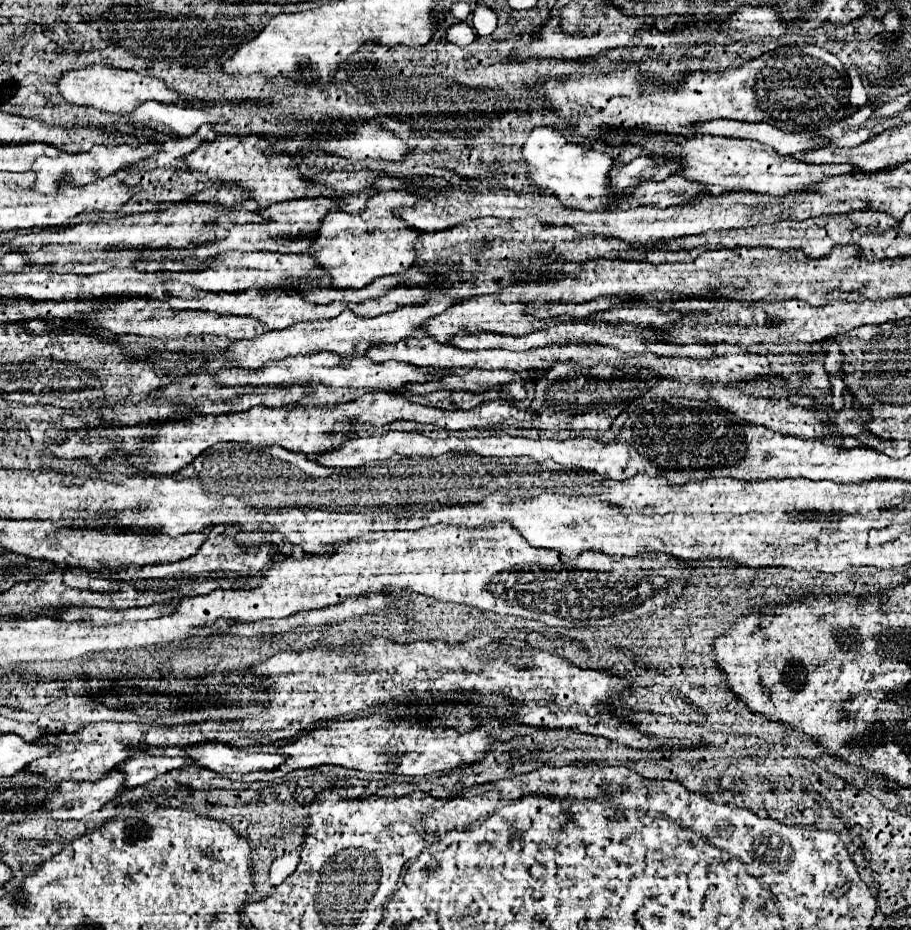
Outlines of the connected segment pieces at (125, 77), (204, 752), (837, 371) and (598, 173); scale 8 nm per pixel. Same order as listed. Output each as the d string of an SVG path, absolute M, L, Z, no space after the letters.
M93 65L93 67L81 69L81 71L69 71L69 73L65 73L63 79L61 79L61 83L59 83L59 91L61 91L61 95L69 103L95 107L95 109L105 111L105 113L121 115L123 119L129 119L129 115L133 113L133 109L137 109L145 101L195 103L195 107L211 107L213 105L209 99L197 99L197 97L191 97L191 95L179 95L177 91L167 89L161 79L143 77L143 75L135 73L135 71L121 71L121 69L107 67L107 65Z
M197 743L179 747L179 755L193 759L195 765L203 769L211 769L221 775L225 773L229 777L253 771L273 771L287 759L285 755L277 753L245 753L245 749L229 747L223 743Z
M829 339L827 341L829 345L829 351L825 353L825 369L831 377L831 385L833 385L833 403L831 407L835 411L841 411L843 409L843 391L845 391L845 383L841 379L841 365L843 365L843 353L839 351L839 345L835 339Z
M537 127L531 131L525 147L523 157L527 167L531 169L529 179L557 195L565 207L575 207L583 211L607 211L619 207L621 199L619 193L611 191L609 173L615 167L615 161L609 153L601 153L565 139L553 127Z

